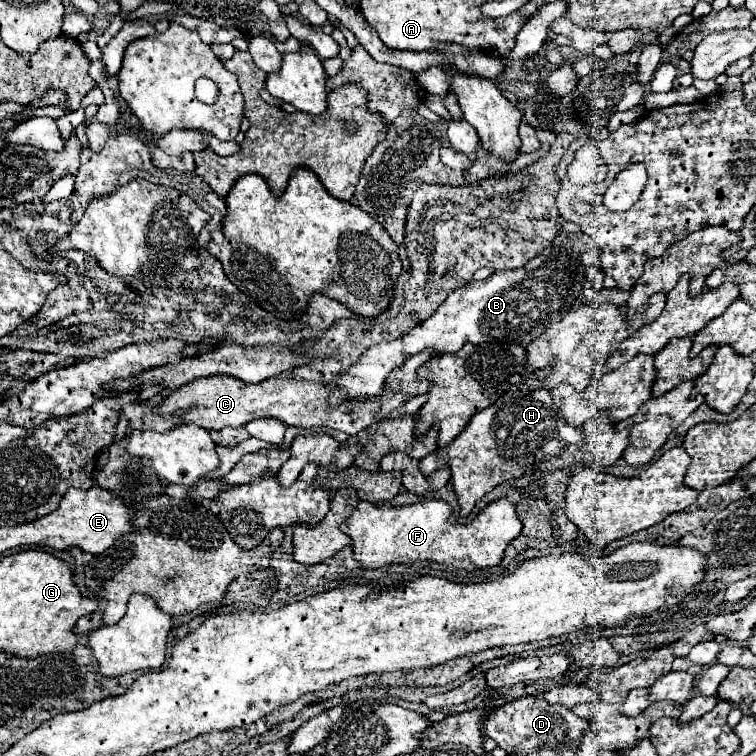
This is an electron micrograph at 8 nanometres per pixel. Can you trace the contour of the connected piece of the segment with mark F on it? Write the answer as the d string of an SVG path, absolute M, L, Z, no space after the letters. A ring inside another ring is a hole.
M425 498L409 506L379 506L359 502L351 516L343 522L343 532L353 542L355 560L359 560L365 568L381 568L393 562L407 564L413 560L433 560L461 570L497 566L507 544L519 536L521 528L523 522L507 498L487 504L467 524L463 524L459 518L455 520L451 504L433 498Z

